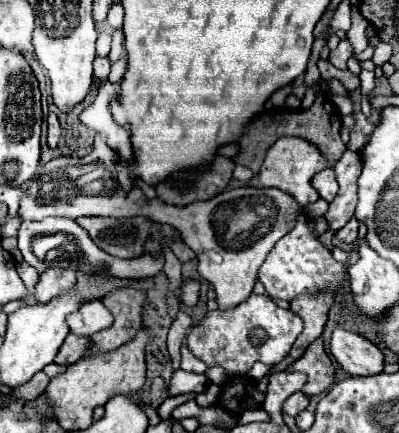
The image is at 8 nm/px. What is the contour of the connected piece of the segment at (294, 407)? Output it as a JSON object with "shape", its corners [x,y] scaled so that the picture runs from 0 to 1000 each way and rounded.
{"shape":[[[744,903],[744,908],[734,908],[734,912],[709,931],[709,949],[724,954],[729,963],[744,963],[744,954],[754,954],[759,945],[769,945],[769,935],[774,935],[774,917],[769,917],[764,908]]]}

